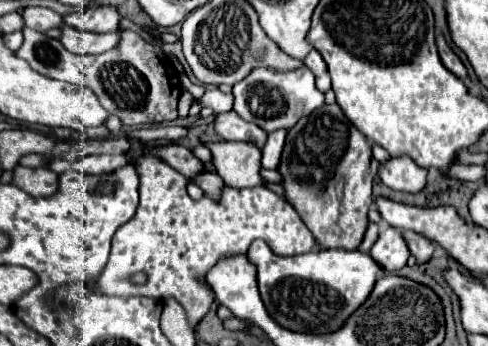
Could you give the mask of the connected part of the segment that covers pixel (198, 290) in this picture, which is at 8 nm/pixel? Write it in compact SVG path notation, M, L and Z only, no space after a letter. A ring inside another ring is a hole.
M153 155L139 157L137 173L139 173L139 195L141 195L137 213L127 225L119 227L117 233L113 235L109 261L97 281L99 291L105 295L153 295L155 299L173 297L187 311L189 323L197 329L197 325L209 313L215 299L213 289L209 287L205 275L223 255L245 253L253 239L263 239L279 255L307 253L317 245L315 239L311 237L311 231L299 219L295 209L267 187L243 187L243 189L223 187L223 195L219 197L219 201L213 201L207 195L195 201L185 191L187 179ZM139 271L147 275L147 281L137 285L131 281L131 275Z

